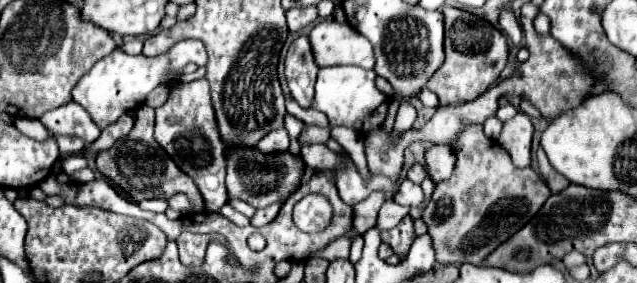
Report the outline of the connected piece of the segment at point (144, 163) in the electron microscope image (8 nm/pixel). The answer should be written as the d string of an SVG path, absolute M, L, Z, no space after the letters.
M139 106L137 114L135 114L135 124L133 130L119 140L111 150L99 152L97 154L97 170L107 176L111 182L115 182L119 188L123 188L135 202L141 202L145 198L171 198L175 194L185 194L187 198L191 198L189 202L193 206L197 206L197 210L203 210L203 198L199 194L197 184L191 180L191 176L187 176L185 172L181 172L179 166L175 166L175 162L171 160L171 156L167 156L167 152L155 142L153 138L153 122L155 122L155 114L153 108L149 106Z

